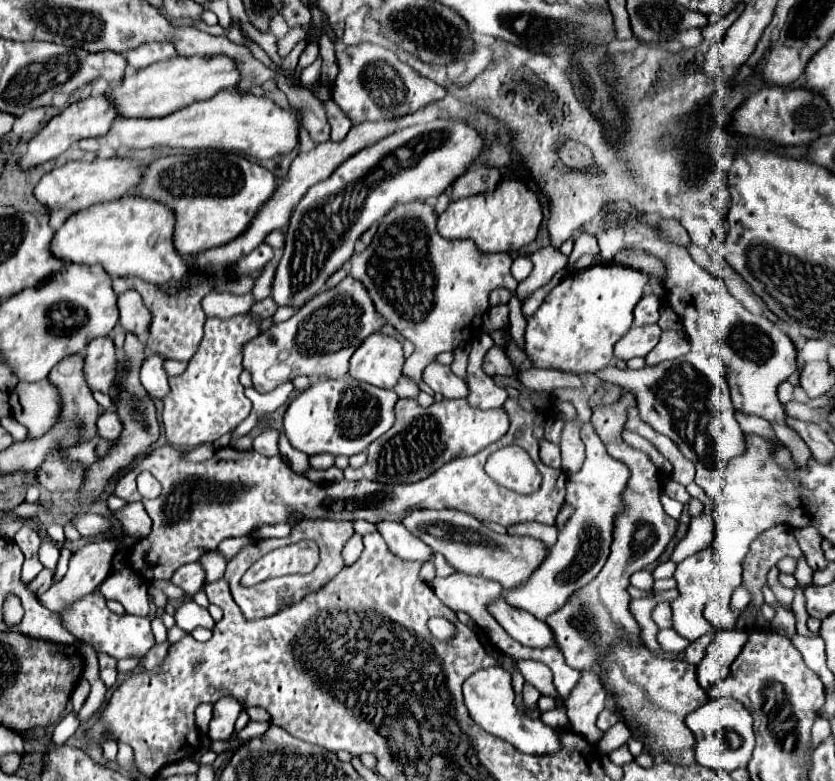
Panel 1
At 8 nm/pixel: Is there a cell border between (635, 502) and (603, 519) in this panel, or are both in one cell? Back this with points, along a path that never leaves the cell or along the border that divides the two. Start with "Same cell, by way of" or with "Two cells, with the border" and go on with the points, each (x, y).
Two cells, with the border (607, 559), (613, 540), (615, 519), (625, 509), (621, 495), (625, 491), (630, 479), (630, 471), (625, 464)

